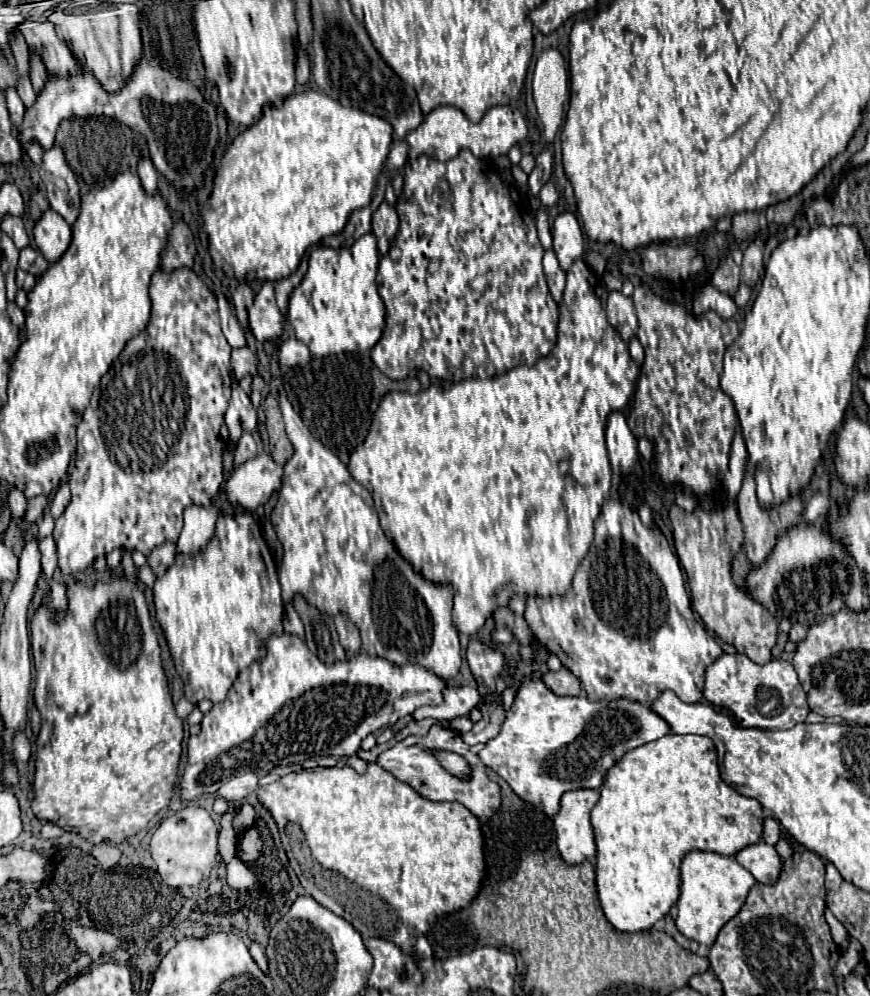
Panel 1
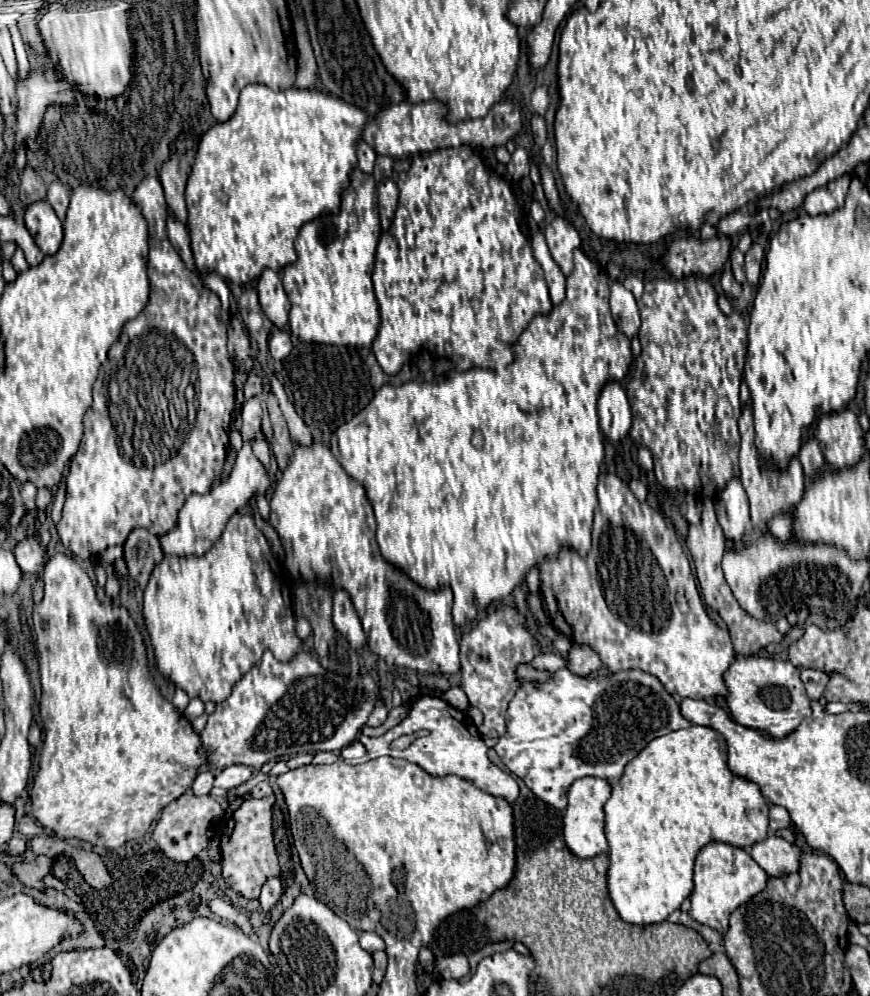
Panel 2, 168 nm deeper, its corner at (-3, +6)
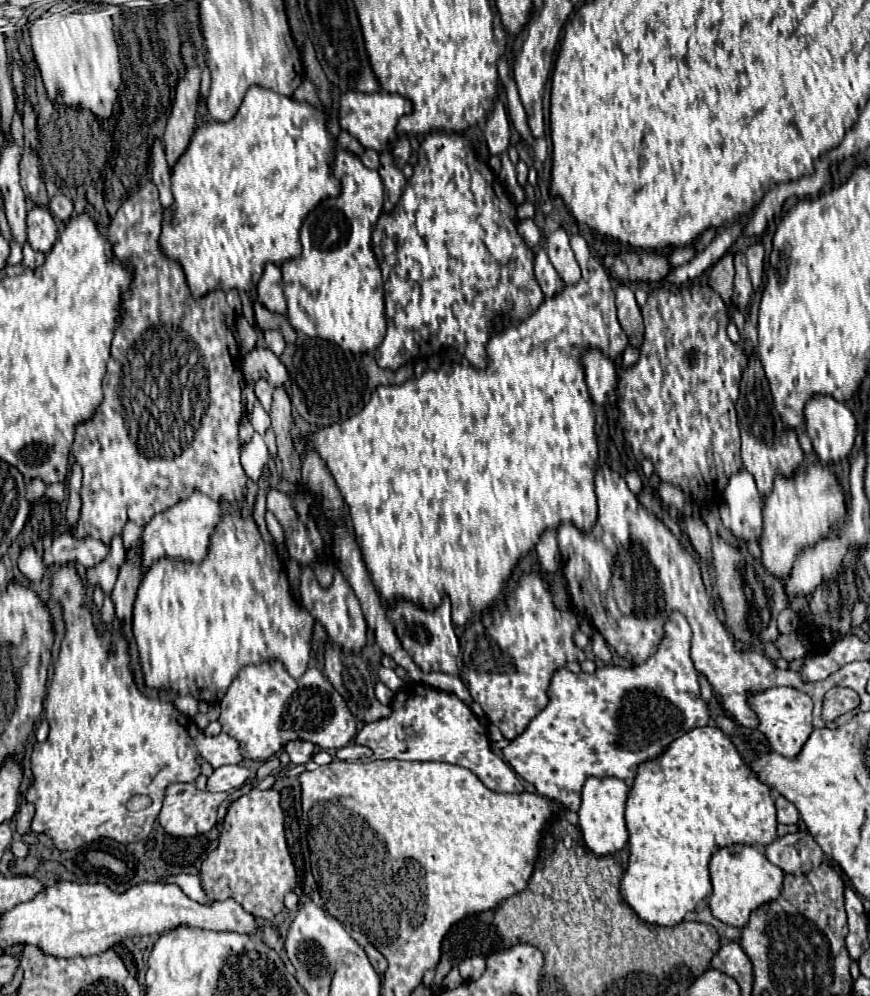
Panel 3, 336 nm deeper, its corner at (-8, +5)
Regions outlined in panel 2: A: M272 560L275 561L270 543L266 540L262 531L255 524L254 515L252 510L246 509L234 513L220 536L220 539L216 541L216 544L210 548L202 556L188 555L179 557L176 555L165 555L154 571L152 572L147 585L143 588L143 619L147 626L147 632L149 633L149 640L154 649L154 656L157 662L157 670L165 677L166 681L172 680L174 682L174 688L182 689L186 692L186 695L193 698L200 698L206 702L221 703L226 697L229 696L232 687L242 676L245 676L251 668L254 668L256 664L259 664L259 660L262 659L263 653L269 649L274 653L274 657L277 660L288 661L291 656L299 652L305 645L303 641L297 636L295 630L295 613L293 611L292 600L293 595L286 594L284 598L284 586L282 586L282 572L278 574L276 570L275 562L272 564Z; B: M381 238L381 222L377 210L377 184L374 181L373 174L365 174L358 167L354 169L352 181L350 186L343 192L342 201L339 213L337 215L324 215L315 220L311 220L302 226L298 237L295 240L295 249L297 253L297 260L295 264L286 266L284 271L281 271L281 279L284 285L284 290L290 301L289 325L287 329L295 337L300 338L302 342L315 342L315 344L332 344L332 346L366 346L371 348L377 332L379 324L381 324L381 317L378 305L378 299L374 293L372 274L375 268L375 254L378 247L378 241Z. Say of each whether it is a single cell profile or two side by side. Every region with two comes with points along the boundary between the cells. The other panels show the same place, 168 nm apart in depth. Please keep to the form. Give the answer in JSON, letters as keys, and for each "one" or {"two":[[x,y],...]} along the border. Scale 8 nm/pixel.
{"A":"one","B":"one"}

